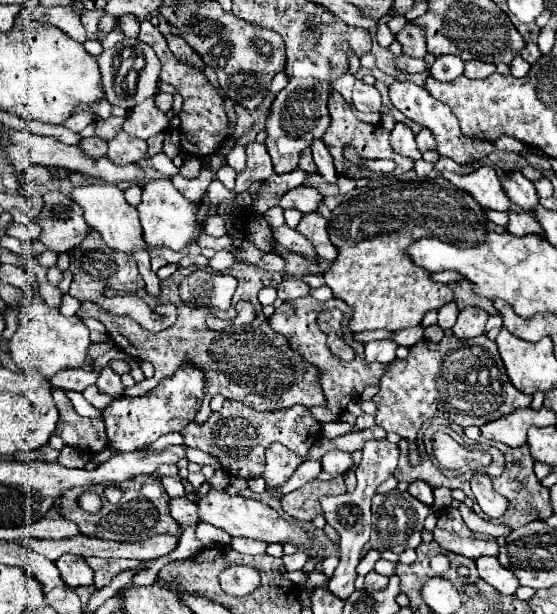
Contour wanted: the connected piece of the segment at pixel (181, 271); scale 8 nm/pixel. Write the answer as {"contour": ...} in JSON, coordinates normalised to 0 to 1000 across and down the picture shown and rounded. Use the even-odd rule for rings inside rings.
{"contour":[[[424,427],[413,440],[406,440],[409,446],[417,446],[427,456],[427,472],[420,479],[420,492],[424,489],[445,489],[460,498],[460,521],[452,524],[449,534],[427,537],[427,541],[413,541],[413,544],[399,544],[399,541],[384,541],[370,531],[370,518],[363,505],[341,502],[330,492],[323,492],[320,485],[320,466],[323,459],[343,445],[341,436],[320,436],[305,453],[291,456],[291,476],[298,492],[309,492],[320,498],[320,524],[309,528],[305,534],[291,537],[291,541],[269,541],[251,534],[251,528],[241,528],[241,521],[219,518],[219,515],[201,515],[187,505],[180,505],[169,492],[151,492],[136,515],[140,518],[172,518],[180,521],[190,537],[194,547],[205,554],[205,560],[226,573],[237,583],[248,586],[266,586],[276,596],[276,616],[269,619],[255,619],[244,629],[224,632],[226,645],[255,645],[266,635],[273,635],[291,616],[298,616],[298,609],[312,606],[330,583],[345,583],[352,586],[355,596],[363,596],[363,603],[373,609],[373,632],[370,632],[370,648],[363,655],[363,668],[370,668],[373,651],[384,642],[399,642],[409,651],[424,651],[434,655],[456,668],[478,671],[478,668],[506,668],[506,664],[521,664],[531,658],[542,661],[582,661],[585,648],[575,635],[571,625],[571,603],[564,596],[553,596],[553,590],[546,590],[521,564],[517,554],[503,544],[496,544],[478,515],[470,511],[470,498],[463,492],[463,476],[470,469],[496,469],[506,459],[506,450],[496,443],[481,443],[467,433],[445,430],[445,427]]]}

